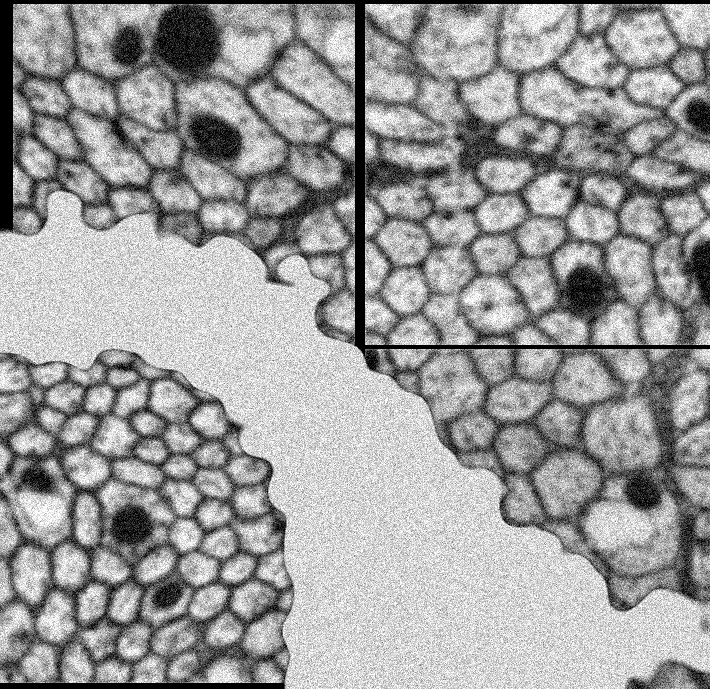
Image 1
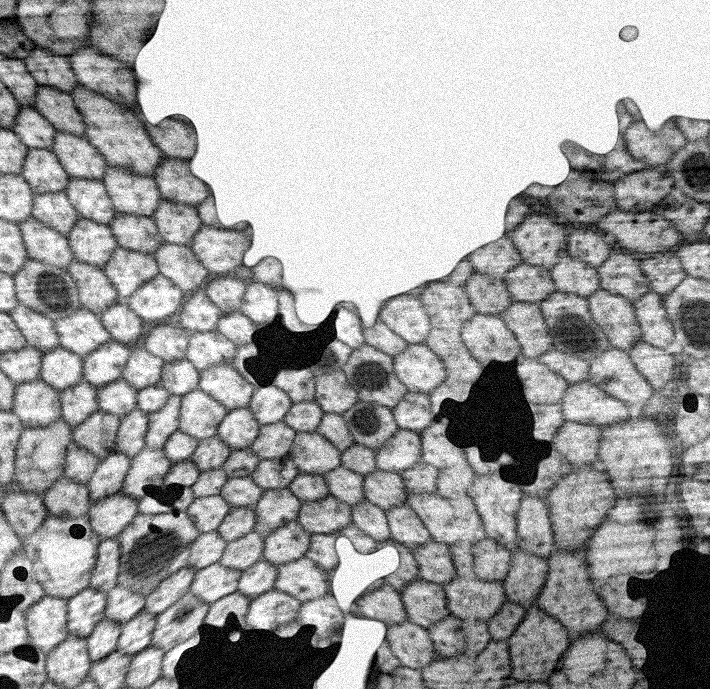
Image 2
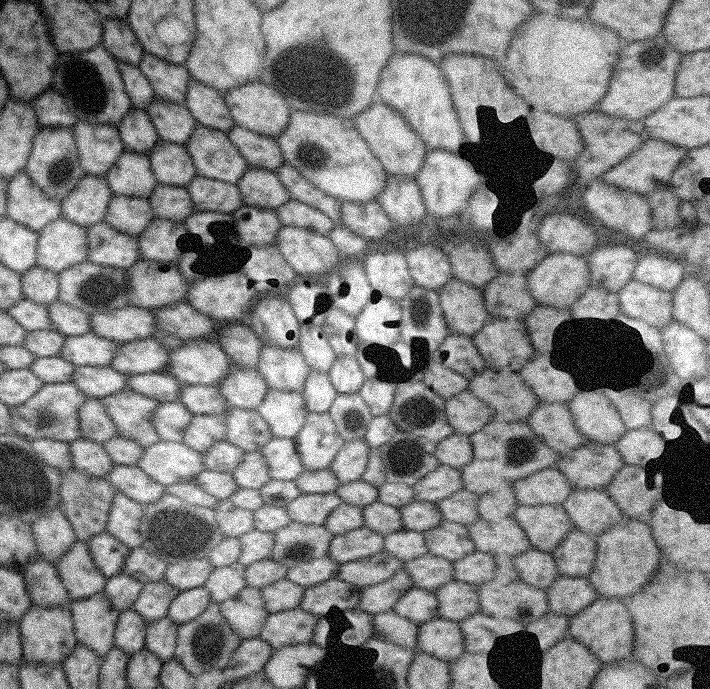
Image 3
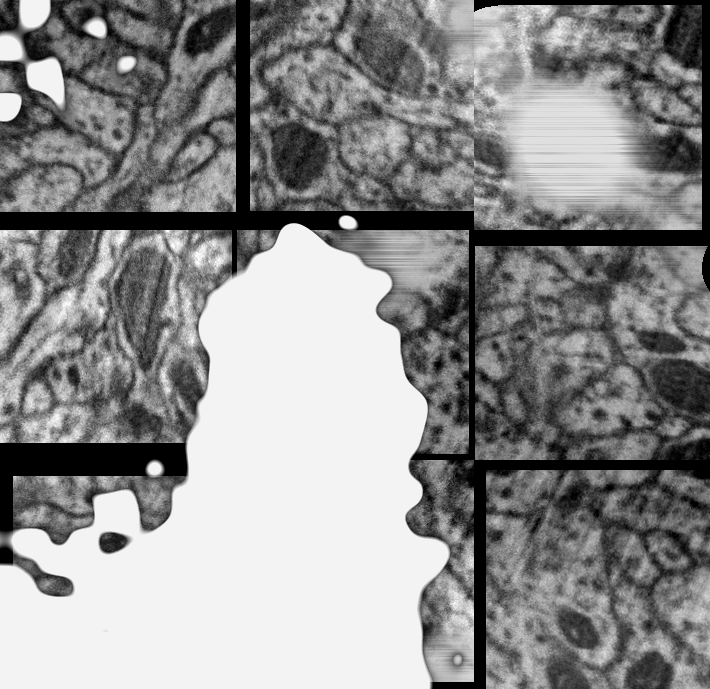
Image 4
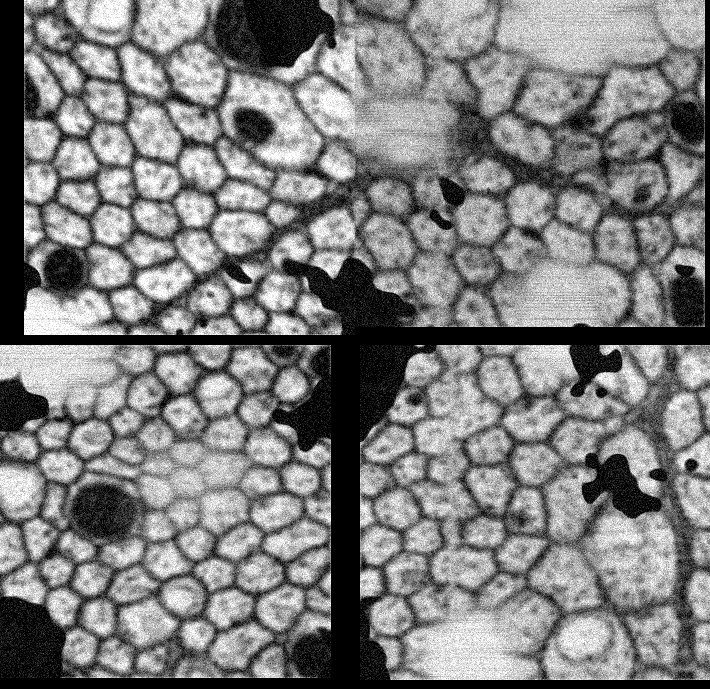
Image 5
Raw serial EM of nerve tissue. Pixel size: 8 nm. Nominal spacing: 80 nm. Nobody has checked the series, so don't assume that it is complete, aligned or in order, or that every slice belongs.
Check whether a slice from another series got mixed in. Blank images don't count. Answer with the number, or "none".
4

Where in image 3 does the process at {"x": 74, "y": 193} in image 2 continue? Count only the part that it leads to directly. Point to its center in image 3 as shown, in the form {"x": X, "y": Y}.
{"x": 170, "y": 202}

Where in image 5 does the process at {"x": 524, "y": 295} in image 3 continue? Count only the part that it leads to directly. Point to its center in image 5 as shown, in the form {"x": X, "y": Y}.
{"x": 433, "y": 232}

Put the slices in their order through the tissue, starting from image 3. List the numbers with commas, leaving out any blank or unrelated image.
3, 5, 2, 1

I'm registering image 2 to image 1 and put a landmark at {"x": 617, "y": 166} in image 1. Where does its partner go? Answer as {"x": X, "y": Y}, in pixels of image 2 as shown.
{"x": 604, "y": 218}

